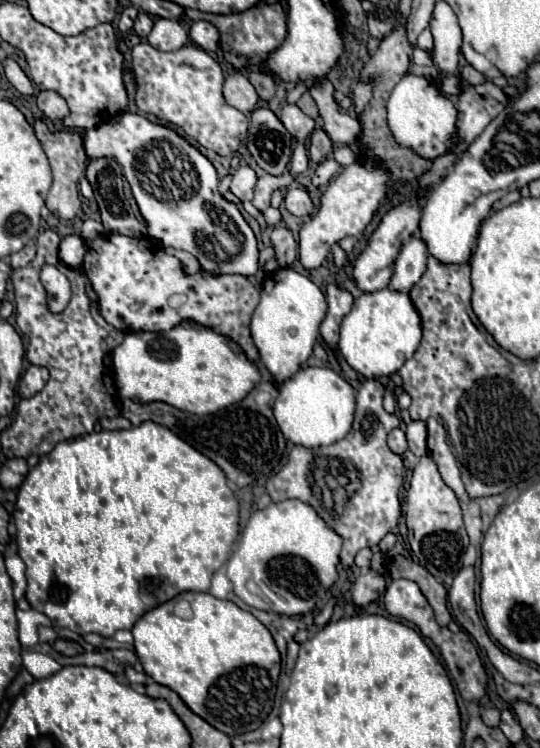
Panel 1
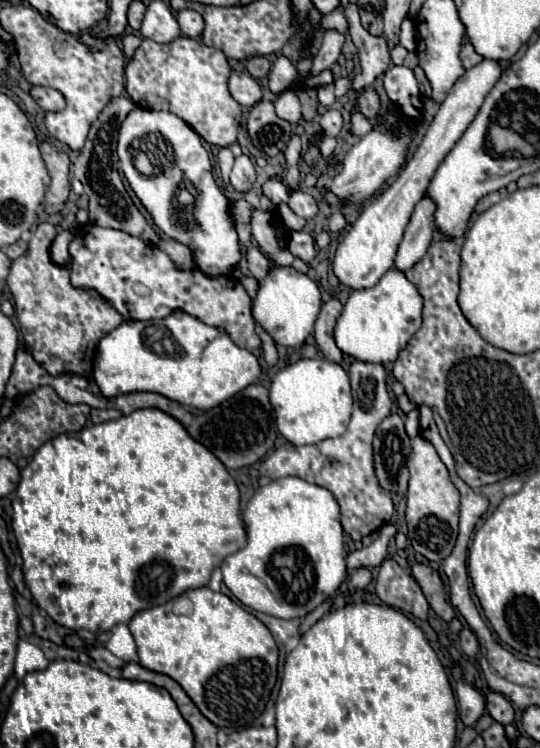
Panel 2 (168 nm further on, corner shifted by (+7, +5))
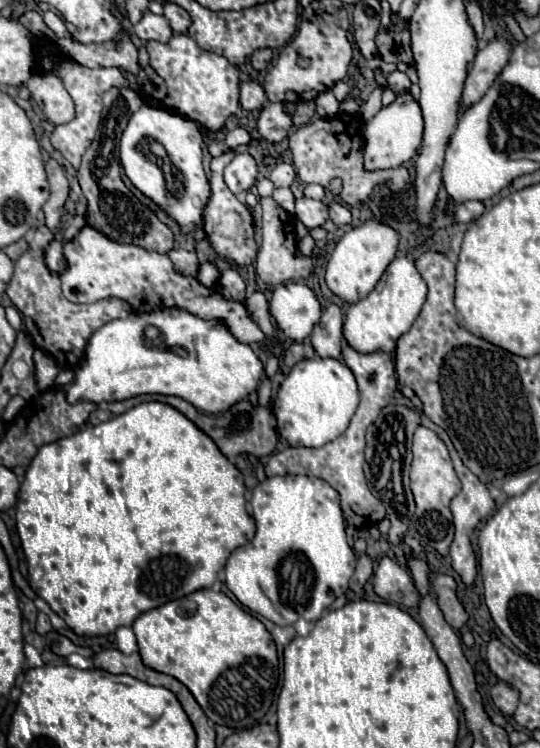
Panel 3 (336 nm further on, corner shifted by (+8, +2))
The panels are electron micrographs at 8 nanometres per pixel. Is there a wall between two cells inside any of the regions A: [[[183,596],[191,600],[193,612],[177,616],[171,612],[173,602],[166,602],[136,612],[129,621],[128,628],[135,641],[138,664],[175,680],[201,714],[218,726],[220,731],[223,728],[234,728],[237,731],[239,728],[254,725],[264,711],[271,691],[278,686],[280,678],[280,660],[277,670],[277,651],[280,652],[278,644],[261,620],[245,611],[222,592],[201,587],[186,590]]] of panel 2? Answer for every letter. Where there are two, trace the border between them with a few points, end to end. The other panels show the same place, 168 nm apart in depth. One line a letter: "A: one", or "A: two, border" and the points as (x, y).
A: one

